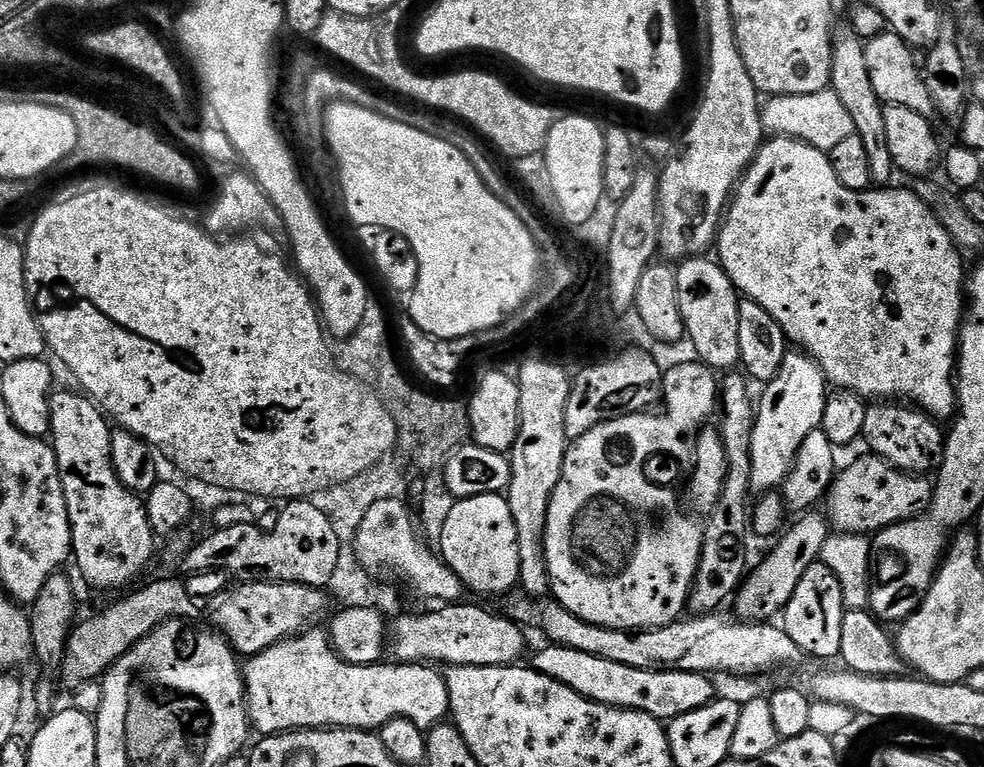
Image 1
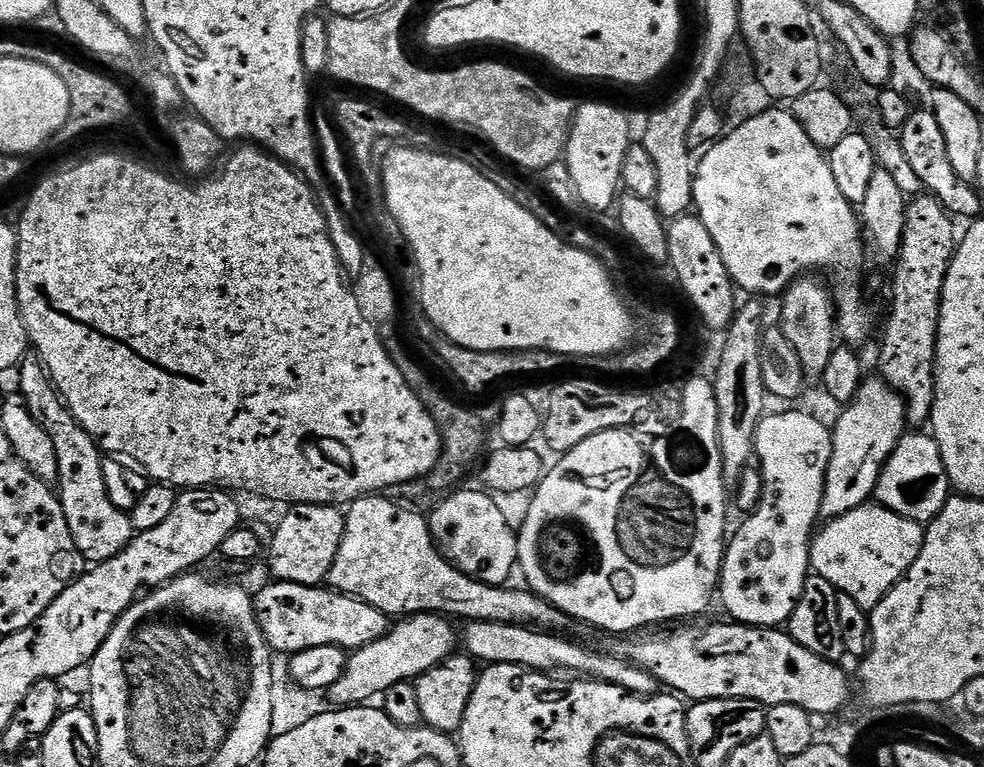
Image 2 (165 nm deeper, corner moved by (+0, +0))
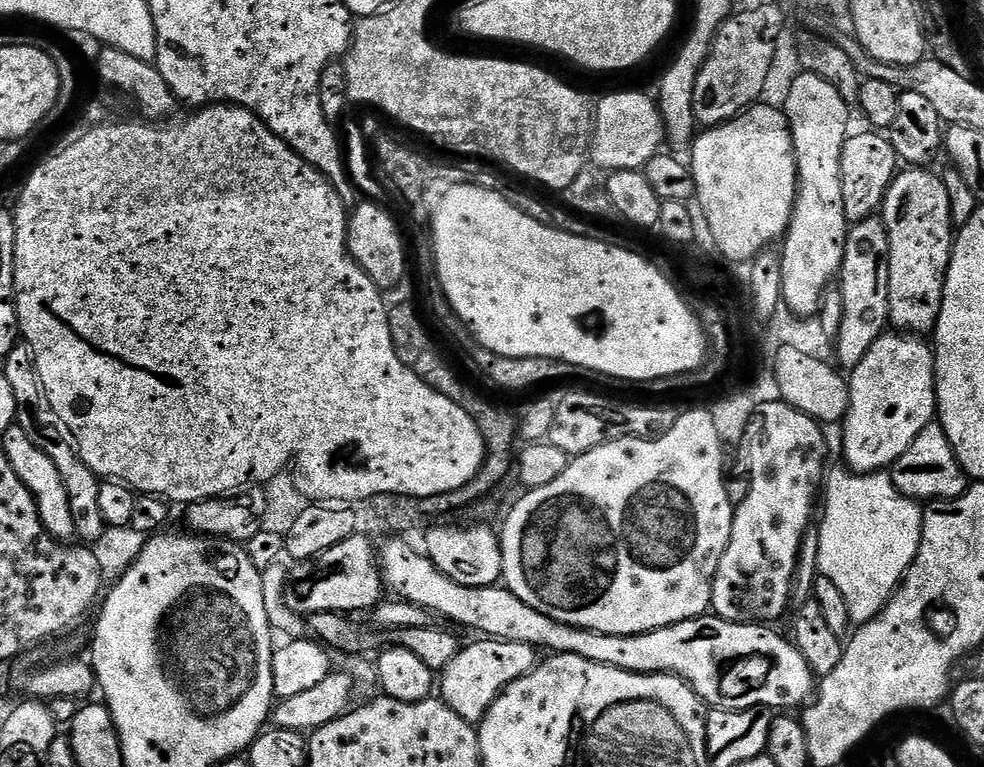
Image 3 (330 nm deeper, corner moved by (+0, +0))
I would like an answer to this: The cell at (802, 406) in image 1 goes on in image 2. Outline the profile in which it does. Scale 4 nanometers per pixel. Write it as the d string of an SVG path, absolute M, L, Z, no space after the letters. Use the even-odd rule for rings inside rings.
M804 274L795 280L783 293L784 305L780 308L778 327L790 346L794 346L794 354L798 354L798 362L802 362L805 377L823 377L826 365L830 362L830 354L838 347L838 325L836 322L836 306L829 285L815 280L815 275Z

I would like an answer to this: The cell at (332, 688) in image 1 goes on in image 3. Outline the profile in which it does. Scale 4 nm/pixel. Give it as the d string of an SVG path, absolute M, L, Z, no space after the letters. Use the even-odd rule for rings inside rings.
M491 638L477 639L477 644L465 643L460 653L438 676L438 696L458 718L473 726L479 725L494 702L504 692L504 687L518 678L530 674L538 663L537 649L526 642L506 642Z

